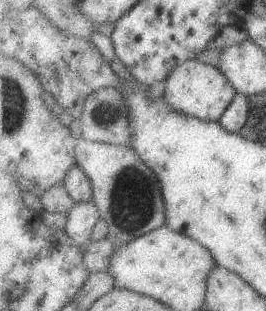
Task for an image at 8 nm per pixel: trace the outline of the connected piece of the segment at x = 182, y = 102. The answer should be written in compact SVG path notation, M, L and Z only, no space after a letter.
M194 58L182 63L173 71L166 81L164 96L176 111L212 122L221 121L222 115L229 110L238 94L236 85L226 77L224 71L220 71L218 66L208 65L208 63L202 63L200 59Z

